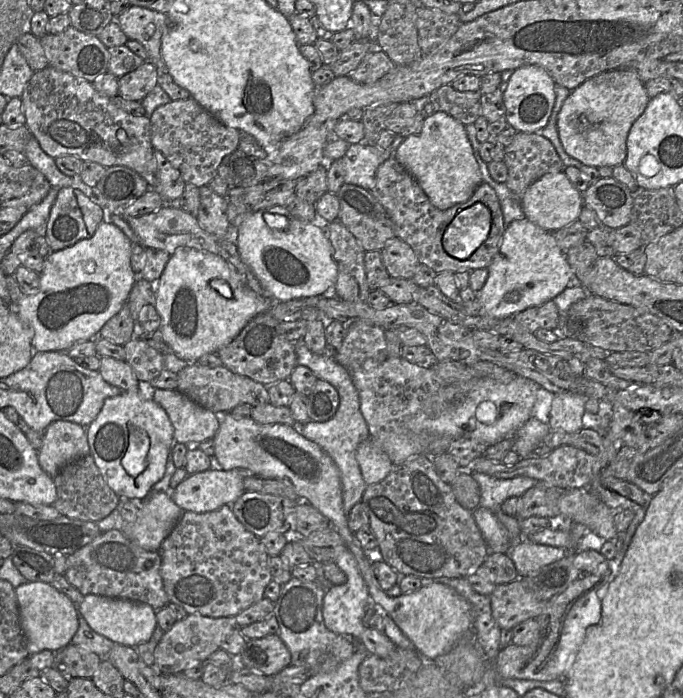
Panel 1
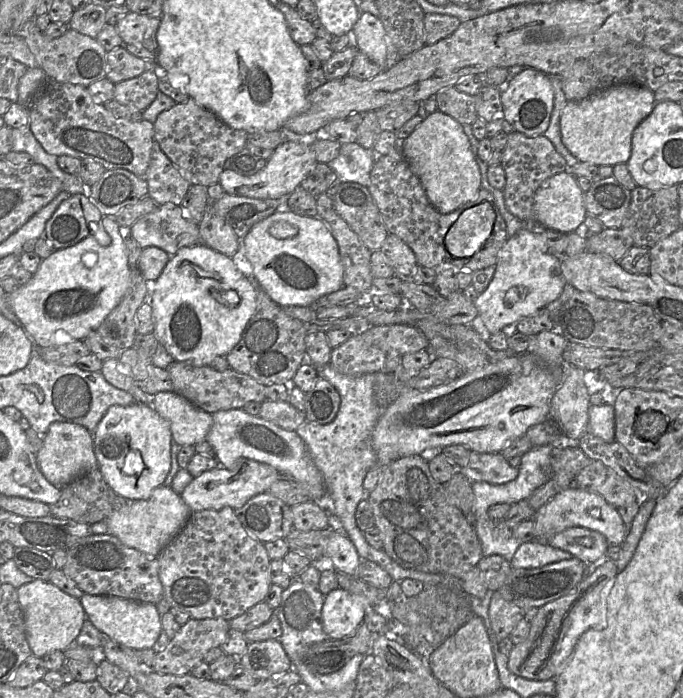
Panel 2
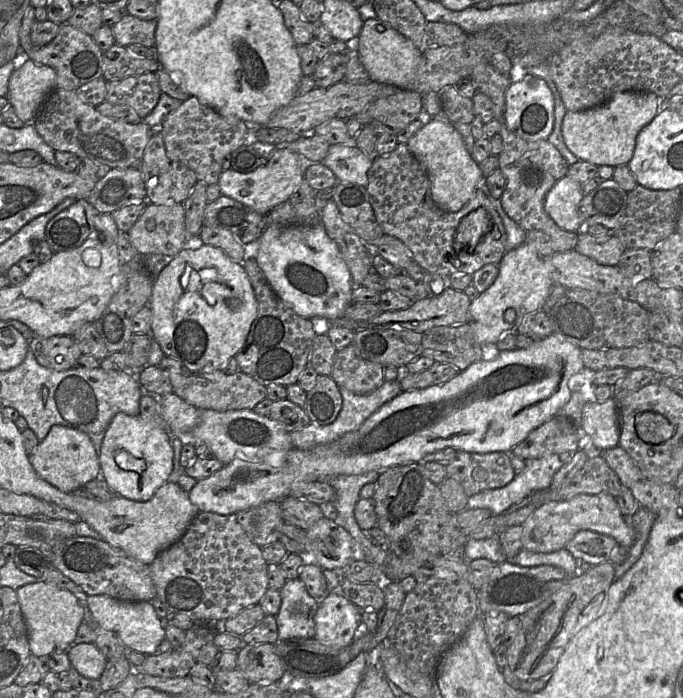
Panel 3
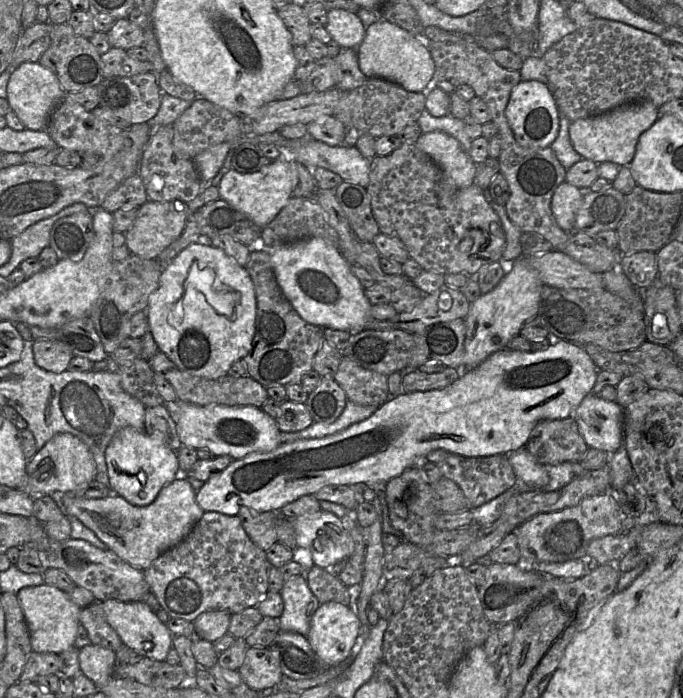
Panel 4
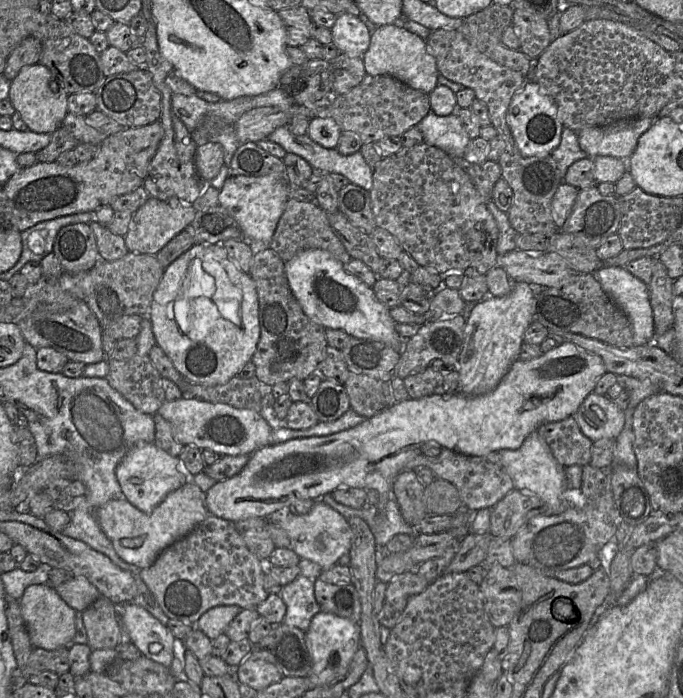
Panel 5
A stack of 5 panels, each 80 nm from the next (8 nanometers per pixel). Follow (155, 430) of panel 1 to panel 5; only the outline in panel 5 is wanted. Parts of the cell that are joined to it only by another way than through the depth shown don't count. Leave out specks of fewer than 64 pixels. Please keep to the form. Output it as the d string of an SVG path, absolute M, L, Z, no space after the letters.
M139 442L116 468L116 477L126 500L140 511L151 514L166 496L190 481L179 457L173 457L155 443Z

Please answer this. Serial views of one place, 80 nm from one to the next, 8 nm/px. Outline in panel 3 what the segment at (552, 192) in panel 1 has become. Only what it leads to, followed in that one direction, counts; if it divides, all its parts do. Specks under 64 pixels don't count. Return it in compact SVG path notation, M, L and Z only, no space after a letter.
M566 175L545 196L544 209L560 228L577 232L582 224L579 206L583 197L581 183Z

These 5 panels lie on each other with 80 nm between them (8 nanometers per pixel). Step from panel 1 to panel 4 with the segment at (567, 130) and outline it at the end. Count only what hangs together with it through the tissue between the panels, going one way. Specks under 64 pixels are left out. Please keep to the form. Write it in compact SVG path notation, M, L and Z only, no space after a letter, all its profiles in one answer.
M639 101L619 106L606 113L577 119L569 124L569 137L573 148L584 159L599 164L613 162L620 166L632 161L640 135L658 119L658 107L650 101Z

